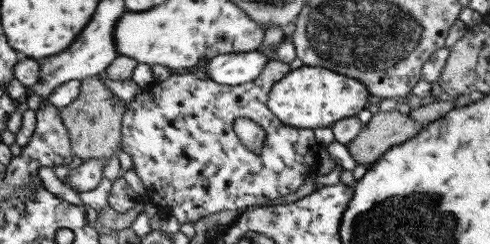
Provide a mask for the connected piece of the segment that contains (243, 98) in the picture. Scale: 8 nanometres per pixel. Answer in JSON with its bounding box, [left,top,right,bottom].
[120,60,323,224]

